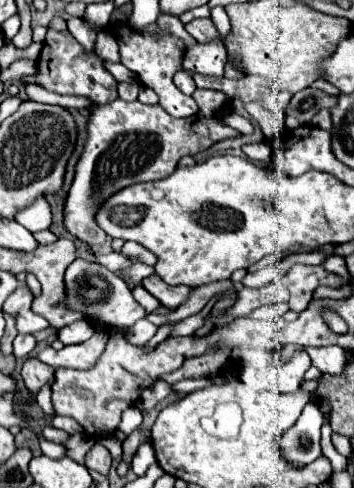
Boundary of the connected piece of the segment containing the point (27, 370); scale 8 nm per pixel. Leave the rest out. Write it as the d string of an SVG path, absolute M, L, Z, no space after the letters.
M32 356L22 366L22 380L30 392L38 392L48 380L54 380L54 368Z

